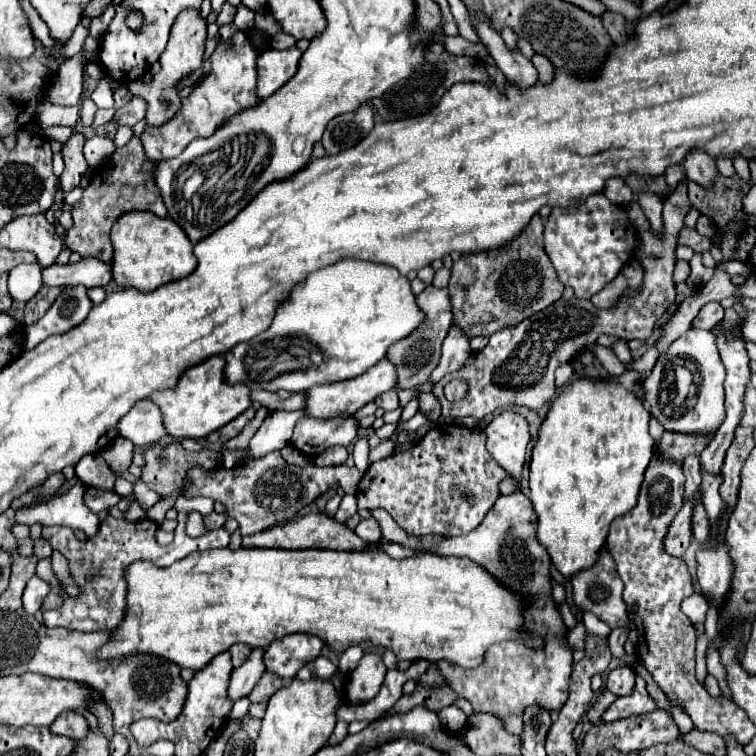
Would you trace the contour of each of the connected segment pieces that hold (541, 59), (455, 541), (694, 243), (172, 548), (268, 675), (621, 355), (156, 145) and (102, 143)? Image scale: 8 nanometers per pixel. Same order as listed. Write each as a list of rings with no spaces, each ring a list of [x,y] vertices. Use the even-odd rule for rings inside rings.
[[[535,54],[531,61],[538,71],[538,80],[543,84],[550,83],[554,76],[554,67],[551,61],[547,57],[538,54]]]
[[[516,491],[508,497],[500,497],[488,511],[484,521],[466,535],[442,537],[440,541],[426,545],[424,553],[468,557],[482,569],[486,569],[506,589],[512,589],[524,599],[524,625],[532,637],[544,637],[544,649],[530,649],[524,641],[500,641],[494,643],[486,653],[484,661],[474,669],[458,667],[450,661],[436,661],[438,673],[446,685],[460,697],[468,699],[474,711],[490,711],[508,721],[508,729],[520,735],[524,729],[524,709],[538,705],[548,709],[552,717],[562,709],[568,699],[570,673],[572,673],[572,647],[566,641],[568,627],[562,621],[554,601],[550,583],[550,557],[536,539],[536,513],[530,499]]]
[[[682,227],[680,233],[678,233],[678,245],[688,245],[690,249],[694,249],[696,253],[700,251],[706,251],[710,249],[710,239],[698,235],[696,229],[688,229],[688,227]]]
[[[180,497],[176,501],[176,509],[178,509],[178,527],[174,531],[174,541],[166,547],[160,547],[154,539],[156,533],[156,523],[150,519],[142,519],[136,523],[128,523],[124,519],[116,519],[112,515],[108,515],[102,523],[100,529],[94,537],[90,537],[88,541],[78,541],[74,537],[74,531],[68,527],[50,527],[42,531],[42,537],[46,541],[50,541],[50,545],[54,549],[58,549],[66,559],[68,559],[68,571],[70,577],[74,579],[74,583],[80,587],[80,595],[78,599],[70,597],[64,587],[60,585],[60,597],[62,597],[62,605],[50,611],[44,611],[44,625],[48,627],[66,627],[72,631],[82,631],[82,633],[94,633],[94,631],[106,631],[106,629],[114,629],[114,625],[120,623],[120,617],[124,617],[124,607],[126,607],[126,583],[124,583],[124,569],[128,567],[128,563],[138,561],[138,559],[148,559],[152,563],[156,563],[158,567],[168,567],[174,561],[184,559],[186,555],[194,553],[194,551],[208,551],[208,549],[218,549],[218,547],[226,547],[230,541],[230,533],[226,529],[216,529],[216,531],[208,531],[202,537],[188,537],[184,527],[186,527],[186,517],[190,511],[202,511],[202,497],[194,497],[194,499],[184,499]]]
[[[264,671],[264,675],[260,677],[260,681],[256,683],[256,687],[252,689],[252,693],[248,697],[252,703],[268,701],[270,695],[274,695],[280,687],[282,687],[282,679],[278,675],[274,675],[272,671]]]
[[[622,339],[622,341],[616,341],[614,345],[612,345],[612,349],[614,349],[614,353],[616,353],[616,357],[622,361],[622,363],[626,363],[626,365],[630,365],[634,359],[632,359],[632,355],[630,355],[630,349],[628,349],[628,345],[626,345],[626,341]]]
[[[236,31],[230,39],[220,41],[210,57],[210,63],[212,63],[210,73],[194,85],[192,93],[182,101],[180,111],[168,123],[160,127],[146,127],[146,131],[142,133],[140,139],[146,155],[152,161],[178,157],[192,139],[210,137],[232,115],[238,115],[250,107],[256,107],[260,103],[260,97],[256,95],[258,55],[260,55],[260,47],[256,47],[244,31]]]
[[[94,135],[94,137],[86,139],[86,145],[84,145],[84,157],[86,157],[88,165],[92,165],[92,167],[104,165],[108,161],[108,157],[112,157],[114,151],[116,151],[116,145],[106,135]]]

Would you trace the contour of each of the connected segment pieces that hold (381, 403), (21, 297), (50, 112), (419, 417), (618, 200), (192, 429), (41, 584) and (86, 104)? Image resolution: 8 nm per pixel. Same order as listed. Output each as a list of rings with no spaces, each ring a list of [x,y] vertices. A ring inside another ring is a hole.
[[[394,389],[388,391],[388,393],[382,393],[382,395],[378,395],[378,397],[374,399],[374,403],[376,403],[380,409],[384,409],[384,411],[392,411],[392,409],[398,407],[398,393],[396,393]]]
[[[38,263],[34,265],[16,265],[10,271],[8,289],[14,301],[28,303],[38,289],[42,287],[42,267]]]
[[[44,101],[38,107],[38,115],[36,121],[42,125],[42,129],[46,129],[48,125],[66,125],[72,131],[76,131],[76,117],[78,117],[78,107],[64,107],[64,105],[48,105],[48,101]]]
[[[417,412],[415,416],[409,419],[407,422],[400,422],[395,431],[395,435],[398,435],[400,431],[416,431],[421,426],[429,422],[429,419],[420,412]]]
[[[606,179],[604,195],[620,207],[626,207],[632,201],[632,189],[622,179]]]
[[[210,357],[204,361],[204,365],[196,365],[196,369],[188,369],[184,377],[180,377],[180,383],[176,389],[164,389],[152,393],[152,401],[160,407],[164,415],[164,427],[168,435],[174,439],[204,439],[206,435],[218,431],[232,419],[236,419],[242,411],[246,411],[252,401],[250,401],[250,389],[244,383],[234,383],[230,385],[224,379],[224,367],[226,359],[220,357]]]
[[[32,577],[24,589],[24,595],[22,595],[22,601],[24,601],[24,609],[30,613],[30,615],[36,615],[42,607],[42,601],[44,597],[50,593],[50,585],[40,579],[40,577]]]
[[[84,97],[82,99],[82,109],[80,109],[80,119],[82,119],[82,125],[84,127],[90,127],[92,125],[92,119],[96,115],[98,107],[94,105],[94,101],[90,97]]]

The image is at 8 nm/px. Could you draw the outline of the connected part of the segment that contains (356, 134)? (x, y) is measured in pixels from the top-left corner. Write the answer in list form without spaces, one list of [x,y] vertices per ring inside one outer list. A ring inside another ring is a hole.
[[[360,105],[358,111],[338,115],[328,123],[324,137],[322,137],[322,145],[328,155],[354,147],[358,141],[366,137],[372,125],[374,125],[372,109],[368,105]]]

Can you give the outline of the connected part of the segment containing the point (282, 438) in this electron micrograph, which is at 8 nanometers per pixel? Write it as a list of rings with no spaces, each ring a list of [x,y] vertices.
[[[304,409],[300,411],[272,411],[262,421],[260,429],[250,441],[252,457],[262,457],[270,451],[278,451],[290,443],[292,429],[300,417],[304,417]]]

